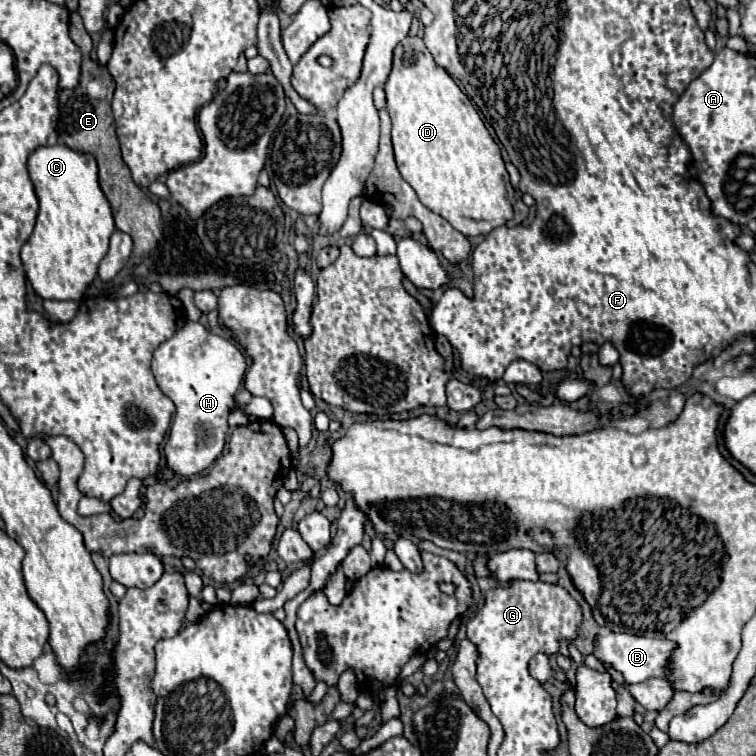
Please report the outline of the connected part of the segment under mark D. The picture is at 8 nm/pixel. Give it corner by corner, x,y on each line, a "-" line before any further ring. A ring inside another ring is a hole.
405,37
393,55
393,71
385,83
387,111
393,121
393,149
401,177
413,187
425,207
447,219
467,237
489,235
495,227
505,225
513,217
511,197
515,189
509,183
501,151
485,129
473,101
457,87
451,75
441,69
421,37

